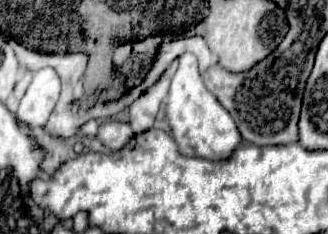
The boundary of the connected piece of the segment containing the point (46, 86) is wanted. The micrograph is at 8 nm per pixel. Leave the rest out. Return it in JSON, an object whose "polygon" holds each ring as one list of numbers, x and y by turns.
{"polygon":[[51,67,39,69,19,103,17,119,29,127,43,127,59,99,59,89,57,71]]}

